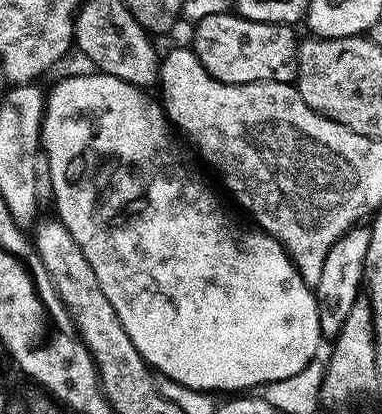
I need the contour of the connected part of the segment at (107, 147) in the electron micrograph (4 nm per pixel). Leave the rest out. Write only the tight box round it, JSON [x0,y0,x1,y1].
[41,71,321,395]

